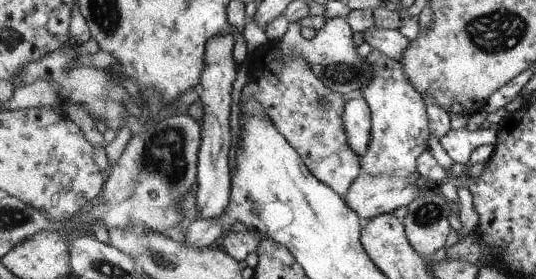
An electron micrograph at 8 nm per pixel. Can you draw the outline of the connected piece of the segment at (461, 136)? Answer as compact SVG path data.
M491 125L489 129L449 129L445 136L440 138L443 150L454 160L466 164L471 152L481 144L495 144L497 142L499 126Z

